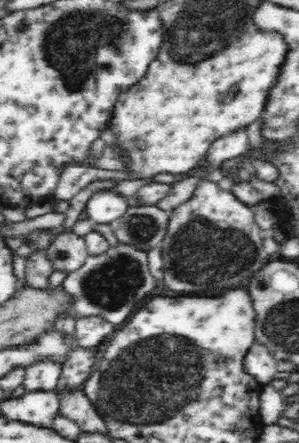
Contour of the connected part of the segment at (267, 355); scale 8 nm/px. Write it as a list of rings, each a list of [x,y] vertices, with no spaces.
[[[256,343],[247,350],[242,362],[245,372],[261,385],[270,383],[278,372],[278,361],[273,354],[265,346]]]

